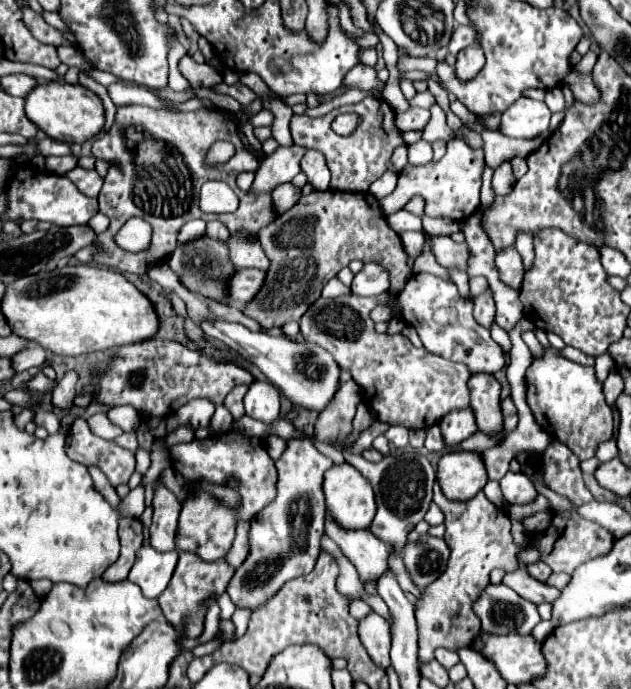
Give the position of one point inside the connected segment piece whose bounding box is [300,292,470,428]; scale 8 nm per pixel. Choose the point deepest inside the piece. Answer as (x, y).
(405, 385)

